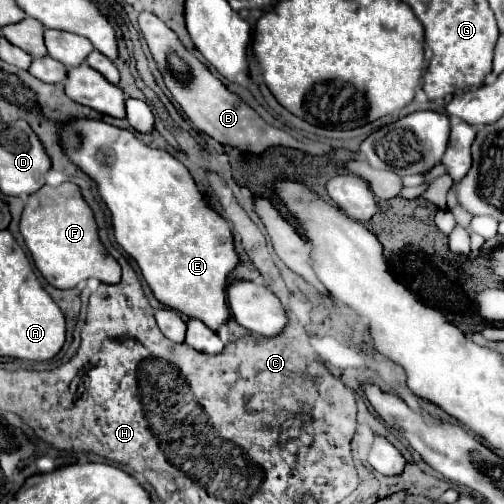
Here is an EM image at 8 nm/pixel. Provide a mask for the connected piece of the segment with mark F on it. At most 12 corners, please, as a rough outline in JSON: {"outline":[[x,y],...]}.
{"outline":[[75,183],[27,199],[21,235],[57,289],[121,281]]}

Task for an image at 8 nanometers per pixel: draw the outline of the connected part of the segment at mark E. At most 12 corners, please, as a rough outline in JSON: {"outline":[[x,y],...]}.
{"outline":[[97,119],[59,125],[165,307],[217,331],[239,263],[187,167]]}

